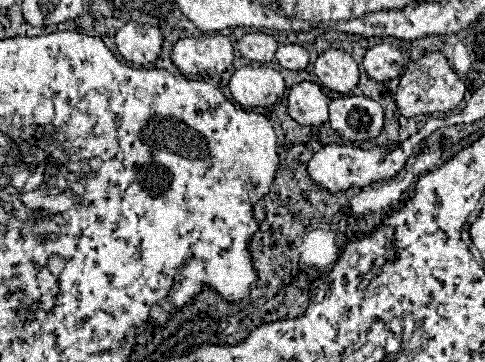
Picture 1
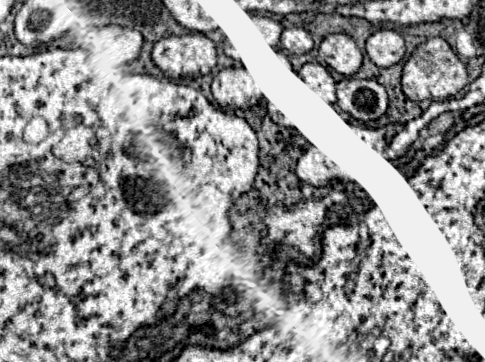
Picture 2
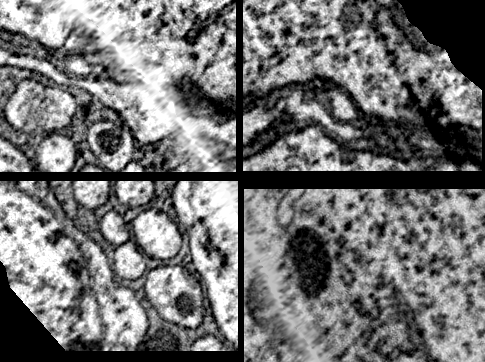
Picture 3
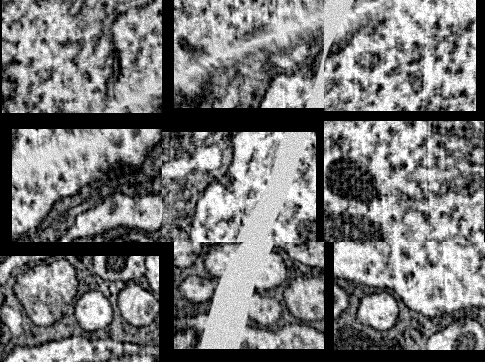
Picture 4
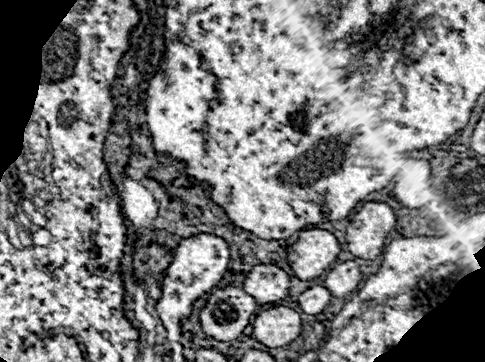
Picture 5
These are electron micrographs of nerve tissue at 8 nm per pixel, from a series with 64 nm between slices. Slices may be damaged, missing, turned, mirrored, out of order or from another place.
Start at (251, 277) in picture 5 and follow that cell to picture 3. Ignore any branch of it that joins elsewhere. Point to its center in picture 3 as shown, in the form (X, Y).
(135, 185)

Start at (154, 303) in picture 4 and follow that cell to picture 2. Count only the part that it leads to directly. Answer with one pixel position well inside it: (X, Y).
(343, 55)

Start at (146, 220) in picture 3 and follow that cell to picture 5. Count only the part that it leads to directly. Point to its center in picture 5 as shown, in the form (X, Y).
(313, 251)

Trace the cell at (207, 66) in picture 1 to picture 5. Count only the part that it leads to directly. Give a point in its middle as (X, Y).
(367, 231)

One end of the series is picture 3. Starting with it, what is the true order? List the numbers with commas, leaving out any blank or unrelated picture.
3, 4, 2, 1, 5

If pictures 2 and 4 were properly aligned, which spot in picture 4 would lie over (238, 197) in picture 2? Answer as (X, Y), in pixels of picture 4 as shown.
(218, 173)

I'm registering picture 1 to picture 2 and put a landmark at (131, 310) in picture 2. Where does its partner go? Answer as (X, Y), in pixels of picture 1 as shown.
(140, 293)

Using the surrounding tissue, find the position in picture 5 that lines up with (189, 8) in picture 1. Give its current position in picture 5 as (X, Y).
(418, 246)

